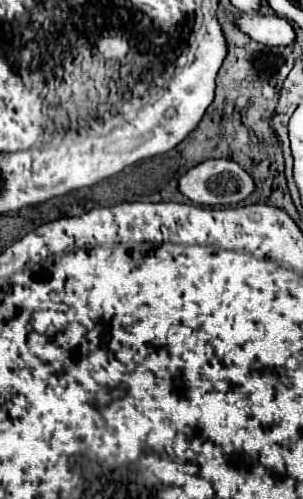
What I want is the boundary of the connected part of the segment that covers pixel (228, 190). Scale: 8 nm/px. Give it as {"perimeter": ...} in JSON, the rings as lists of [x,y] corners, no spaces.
{"perimeter":[[[210,159],[196,167],[192,167],[182,179],[180,179],[180,191],[192,199],[198,205],[236,205],[244,201],[254,191],[254,179],[236,163],[230,159]]]}

